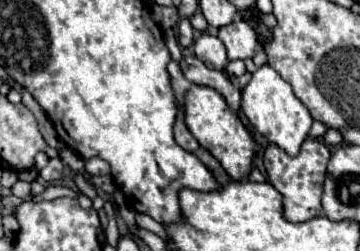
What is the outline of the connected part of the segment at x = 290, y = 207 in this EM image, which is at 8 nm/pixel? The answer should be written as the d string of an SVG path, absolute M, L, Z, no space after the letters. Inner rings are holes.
M305 139L301 145L301 153L297 157L287 155L281 147L269 145L263 155L265 171L271 181L271 185L283 195L283 207L285 207L285 219L293 223L309 221L321 213L321 185L325 181L327 173L327 163L329 163L329 153L331 149L319 141L319 139Z

